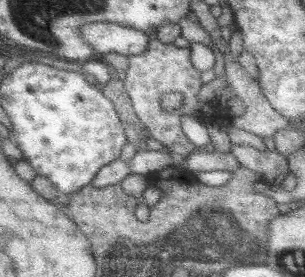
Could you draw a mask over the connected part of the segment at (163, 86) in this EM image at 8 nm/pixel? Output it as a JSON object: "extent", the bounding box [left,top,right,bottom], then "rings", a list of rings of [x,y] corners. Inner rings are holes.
{"extent":[122,38,231,157],"rings":[[[157,38],[151,39],[149,45],[145,46],[141,53],[127,56],[128,68],[123,75],[125,79],[122,81],[136,119],[154,141],[164,145],[176,157],[183,157],[194,149],[181,130],[181,115],[189,115],[206,126],[213,125],[217,121],[222,123],[226,130],[231,126],[229,124],[231,117],[228,116],[227,111],[220,112],[217,105],[197,100],[203,83],[200,81],[200,72],[191,65],[189,54],[188,47],[179,48],[172,44],[161,45]],[[169,92],[181,94],[183,101],[179,109],[165,111],[161,107],[159,98]]]}

